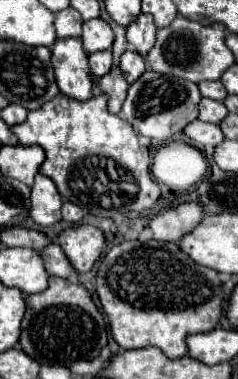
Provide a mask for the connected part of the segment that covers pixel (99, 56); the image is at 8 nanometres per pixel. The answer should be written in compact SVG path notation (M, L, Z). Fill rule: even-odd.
M103 50L103 52L89 54L89 66L91 66L91 74L95 78L101 78L103 74L107 74L111 70L111 64L113 64L111 50Z

